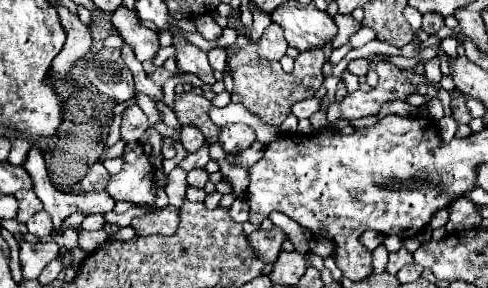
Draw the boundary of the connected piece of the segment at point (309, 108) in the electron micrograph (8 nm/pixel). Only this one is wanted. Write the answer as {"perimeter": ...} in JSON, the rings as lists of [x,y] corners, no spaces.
{"perimeter":[[[317,98],[301,100],[301,102],[293,104],[293,108],[291,108],[291,112],[293,112],[299,120],[303,120],[303,118],[311,118],[317,110],[319,110],[319,100],[317,100]]]}

